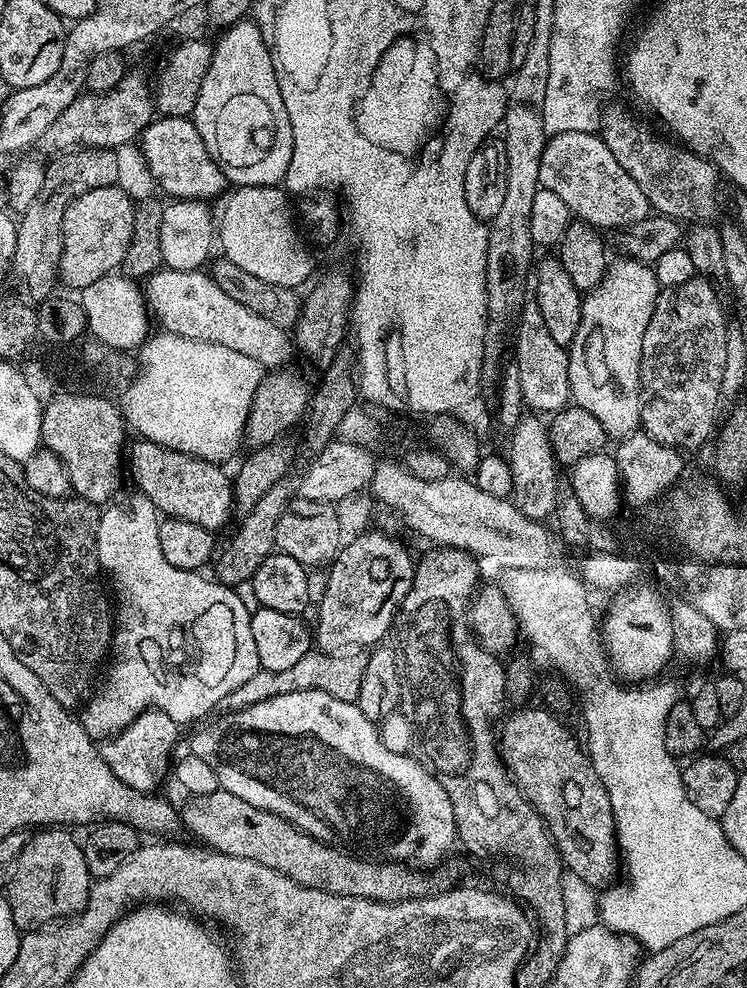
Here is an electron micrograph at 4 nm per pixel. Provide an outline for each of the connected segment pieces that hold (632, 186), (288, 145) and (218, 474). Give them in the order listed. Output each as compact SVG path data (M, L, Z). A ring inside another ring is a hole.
M558 133L547 139L540 163L540 186L551 193L558 194L566 206L569 207L571 215L577 221L590 224L597 230L604 228L616 228L623 230L631 224L637 224L650 215L648 199L642 194L638 183L630 178L618 164L614 154L604 144L603 139L597 133Z
M245 18L229 28L223 29L214 40L210 68L206 70L206 78L202 78L202 86L198 90L198 102L194 102L194 110L190 119L202 134L202 142L206 142L206 150L214 162L224 171L229 185L245 188L246 186L276 186L283 181L292 157L292 127L286 114L286 106L282 102L282 90L278 88L274 62L258 26L251 19Z
M143 438L135 442L137 444L133 448L131 445L126 452L126 472L136 483L135 491L145 496L157 513L173 520L194 522L209 530L217 530L233 518L233 477L227 476L221 465Z

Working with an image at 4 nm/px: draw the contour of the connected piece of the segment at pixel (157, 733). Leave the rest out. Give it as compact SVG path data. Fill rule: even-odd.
M149 710L134 718L134 722L127 724L115 736L105 739L99 745L99 749L106 766L110 766L110 770L119 780L126 782L126 786L152 794L159 789L156 787L164 775L167 772L169 775L172 751L176 748L176 739L179 738L180 732L181 725L176 724L174 718L170 718L170 714Z

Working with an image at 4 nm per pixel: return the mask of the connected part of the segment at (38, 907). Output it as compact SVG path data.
M48 826L37 831L29 839L28 844L18 854L15 864L12 865L12 875L8 880L8 887L4 890L4 895L11 906L11 914L18 929L25 931L39 931L57 920L75 915L84 908L89 898L89 890L94 877L86 870L86 858L79 839L75 840L71 836L71 831L60 826Z

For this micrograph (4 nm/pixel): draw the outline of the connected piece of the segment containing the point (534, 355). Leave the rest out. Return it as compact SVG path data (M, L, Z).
M535 302L523 305L514 324L514 336L515 332L516 367L514 367L514 373L521 386L523 403L536 414L545 414L544 412L555 414L569 407L572 391L568 381L568 349L554 342Z

